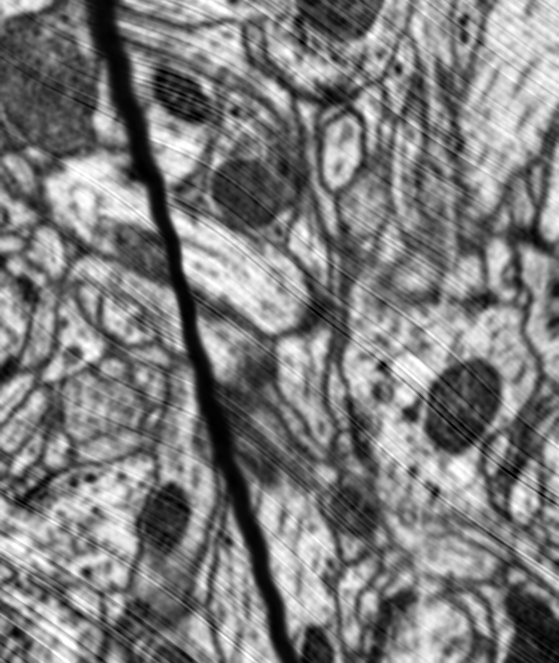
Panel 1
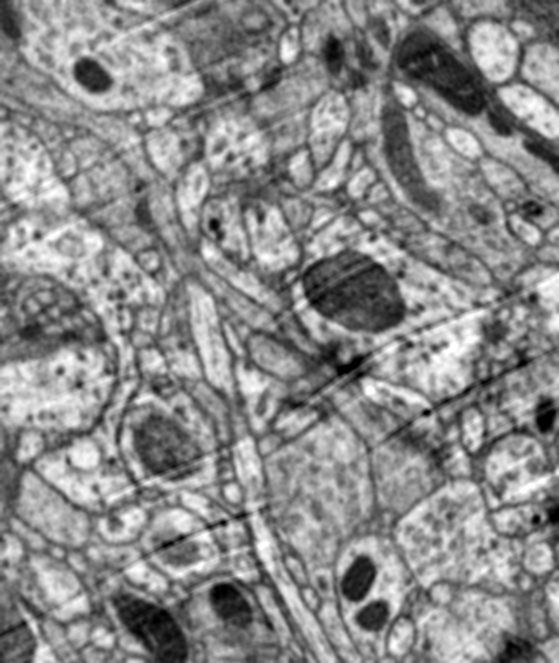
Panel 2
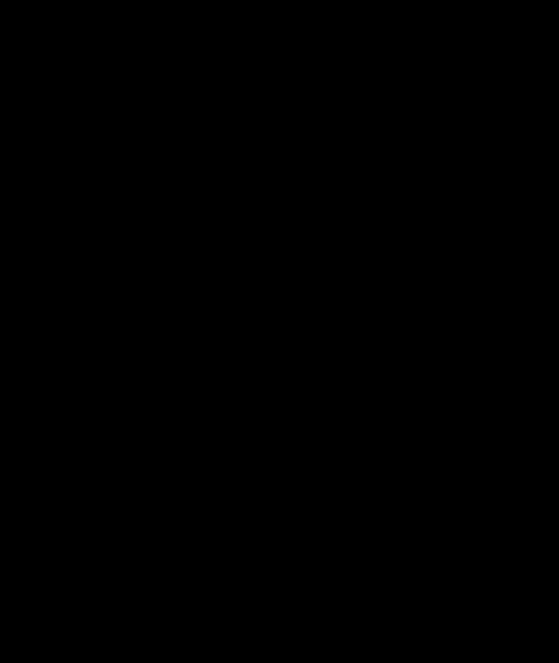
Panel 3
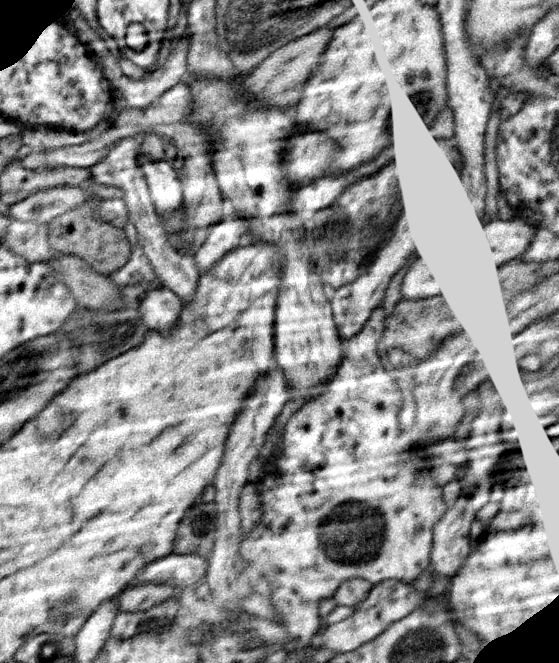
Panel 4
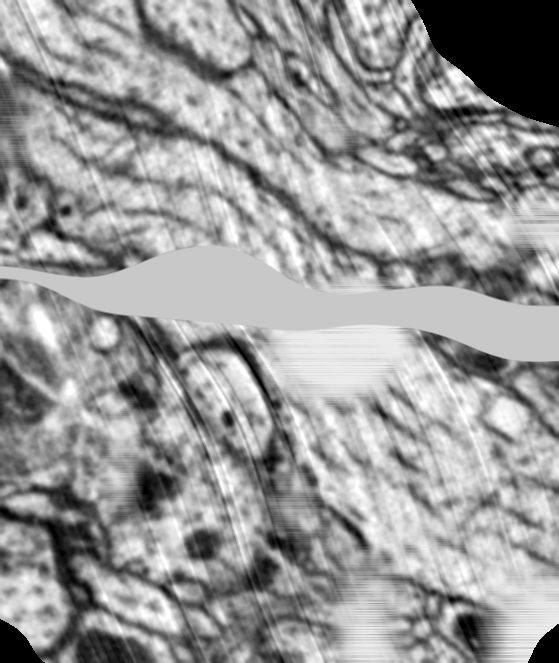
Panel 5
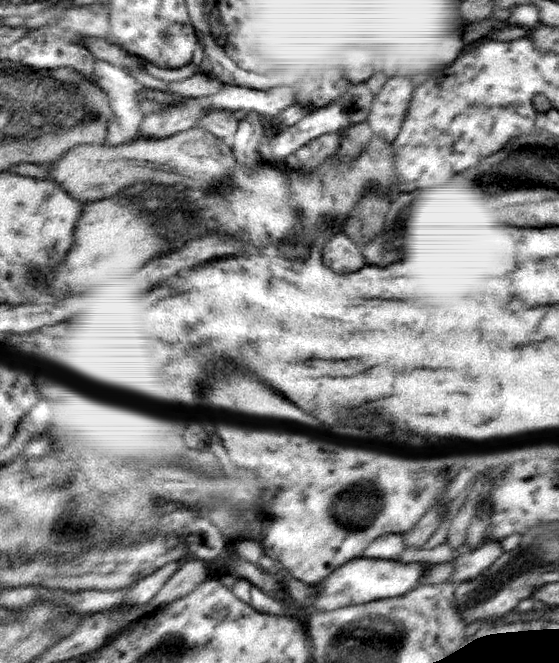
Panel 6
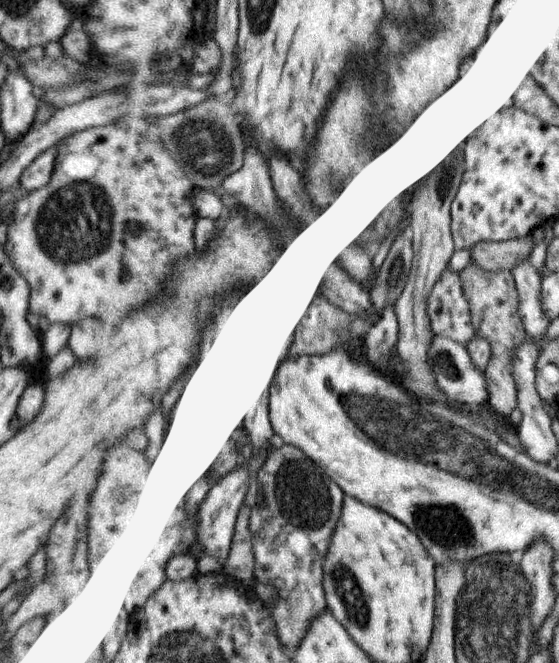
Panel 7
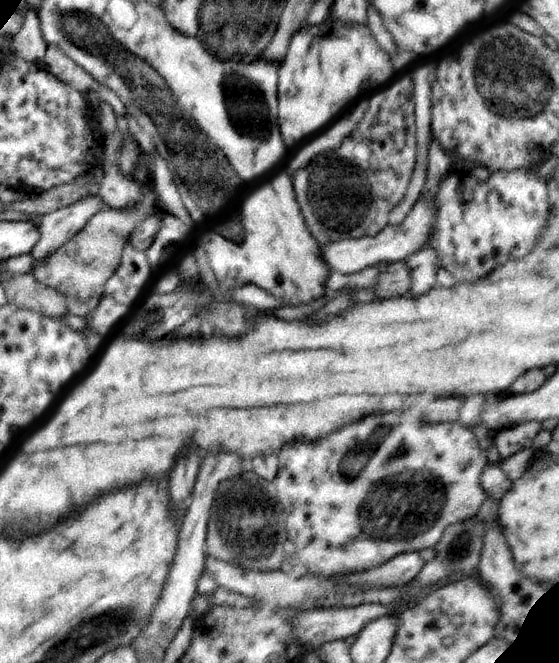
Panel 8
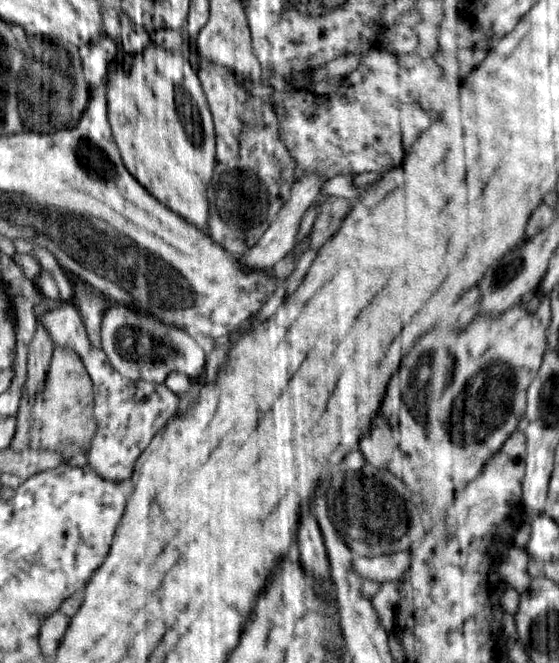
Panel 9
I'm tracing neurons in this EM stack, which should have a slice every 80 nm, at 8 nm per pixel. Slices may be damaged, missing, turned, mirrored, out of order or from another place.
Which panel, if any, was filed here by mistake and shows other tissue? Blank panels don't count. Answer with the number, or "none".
2

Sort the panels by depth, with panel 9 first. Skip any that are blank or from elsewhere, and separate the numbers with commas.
9, 8, 7, 1, 4, 6, 5

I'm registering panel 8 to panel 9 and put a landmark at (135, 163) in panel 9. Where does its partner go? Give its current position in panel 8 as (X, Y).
(287, 124)

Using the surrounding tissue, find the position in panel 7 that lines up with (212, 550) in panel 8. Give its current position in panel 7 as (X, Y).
(225, 105)

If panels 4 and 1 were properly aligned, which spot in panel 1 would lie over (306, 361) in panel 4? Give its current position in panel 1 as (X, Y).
(311, 316)

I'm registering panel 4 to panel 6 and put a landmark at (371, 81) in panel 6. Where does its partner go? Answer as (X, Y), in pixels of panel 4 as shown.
(13, 210)

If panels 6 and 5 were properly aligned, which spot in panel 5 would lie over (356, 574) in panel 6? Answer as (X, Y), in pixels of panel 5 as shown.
(161, 606)

